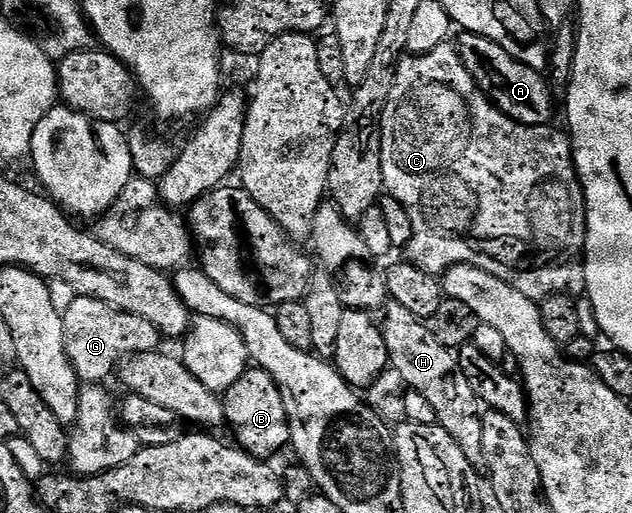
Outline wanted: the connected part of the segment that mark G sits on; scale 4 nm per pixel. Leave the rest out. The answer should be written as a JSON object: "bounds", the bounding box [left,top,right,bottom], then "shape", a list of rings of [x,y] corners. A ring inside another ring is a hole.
{"bounds":[64,295,164,383],"shape":[[[79,295],[74,298],[66,312],[64,321],[64,341],[68,357],[76,369],[82,383],[102,383],[115,374],[123,359],[136,353],[159,350],[164,336],[151,321],[146,321],[136,313],[128,313],[114,308],[96,297]]]}

